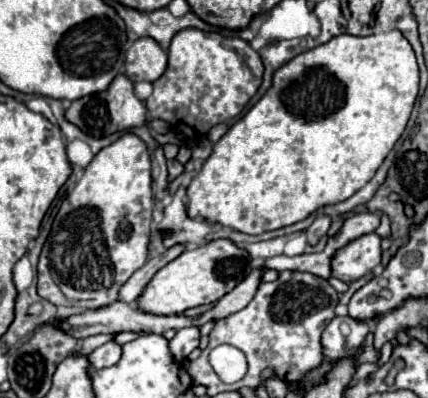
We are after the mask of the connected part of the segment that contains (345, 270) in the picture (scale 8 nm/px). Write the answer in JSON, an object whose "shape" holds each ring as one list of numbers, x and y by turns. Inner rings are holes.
{"shape":[[371,232,363,234,351,244,345,244,331,258,333,276,343,282,355,282,381,264,381,238]]}

